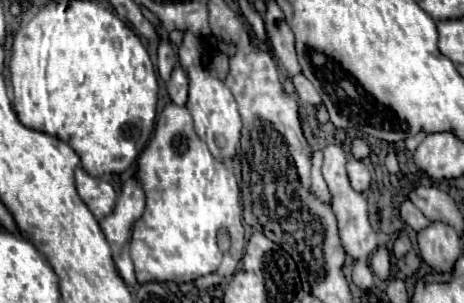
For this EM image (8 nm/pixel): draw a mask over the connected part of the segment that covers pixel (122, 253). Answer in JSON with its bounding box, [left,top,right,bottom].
[100,178,144,286]

